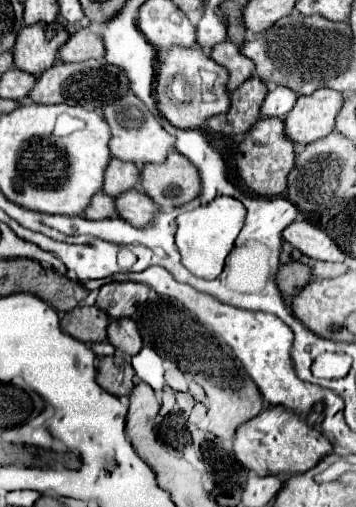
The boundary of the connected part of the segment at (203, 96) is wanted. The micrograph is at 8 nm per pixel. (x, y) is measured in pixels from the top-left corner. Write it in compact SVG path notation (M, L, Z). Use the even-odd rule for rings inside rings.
M171 46L157 50L157 76L155 76L155 100L157 108L177 128L199 128L205 118L229 110L229 94L225 88L227 70L217 66L199 48Z

